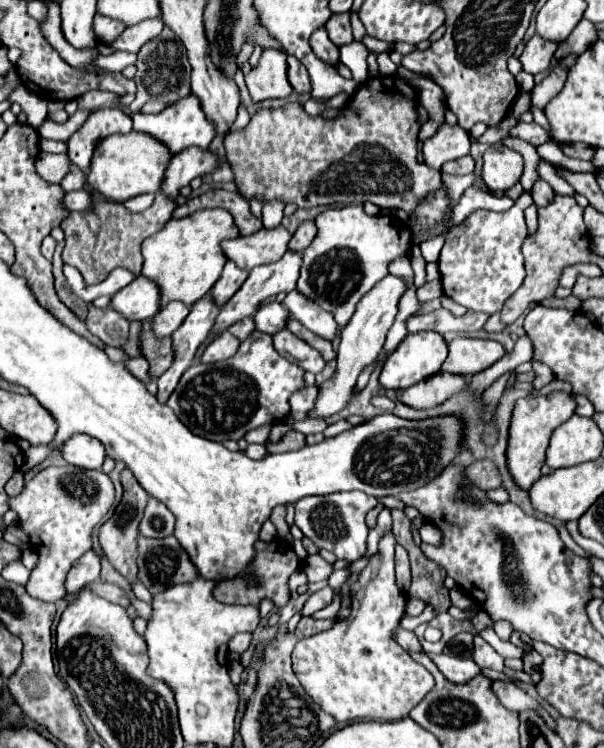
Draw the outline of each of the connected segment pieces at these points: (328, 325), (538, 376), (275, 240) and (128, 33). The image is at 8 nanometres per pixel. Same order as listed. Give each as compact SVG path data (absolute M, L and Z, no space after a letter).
M298 290L288 292L282 304L290 310L290 314L296 320L300 320L314 334L328 338L328 340L334 338L336 328L338 328L334 316L330 316L330 312L326 312L324 308L318 308L318 304L306 300L306 296L300 296Z
M532 361L532 366L533 372L535 374L535 378L532 382L532 385L534 388L534 394L536 394L542 387L547 385L550 381L552 381L554 375L551 369L541 362Z
M284 226L272 230L258 230L250 236L238 236L234 240L224 240L222 250L228 260L238 264L242 270L252 270L260 264L278 262L280 256L288 250L290 232Z
M144 20L142 24L134 24L134 28L126 28L120 38L114 44L100 44L102 54L110 54L116 50L126 50L126 52L138 52L148 40L158 36L164 28L164 22L158 20Z

